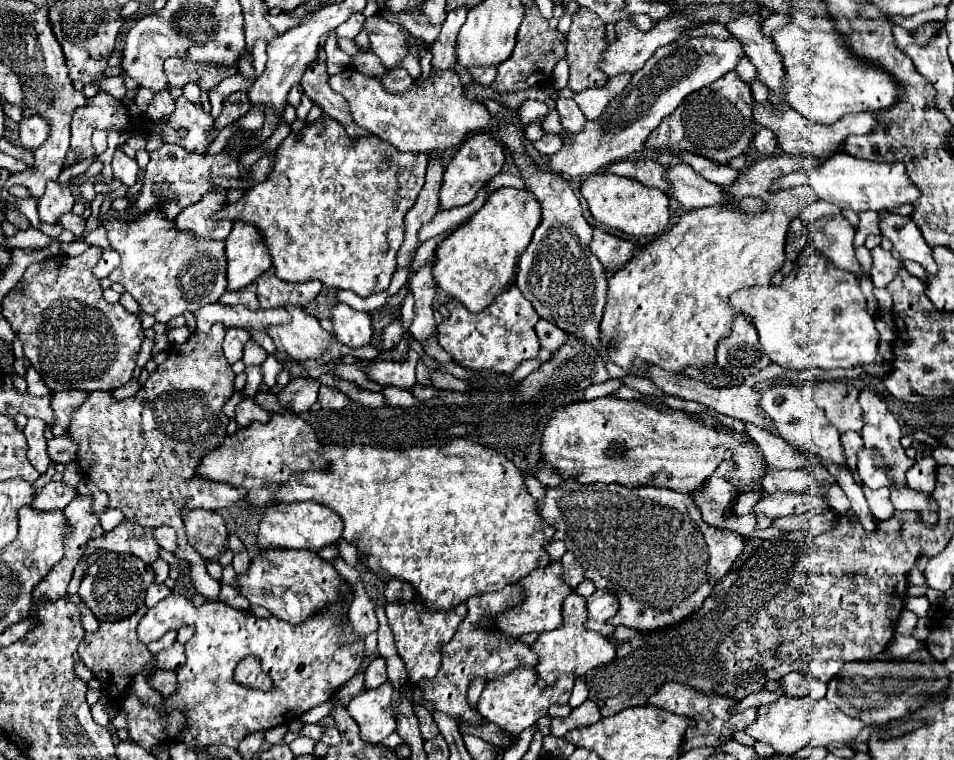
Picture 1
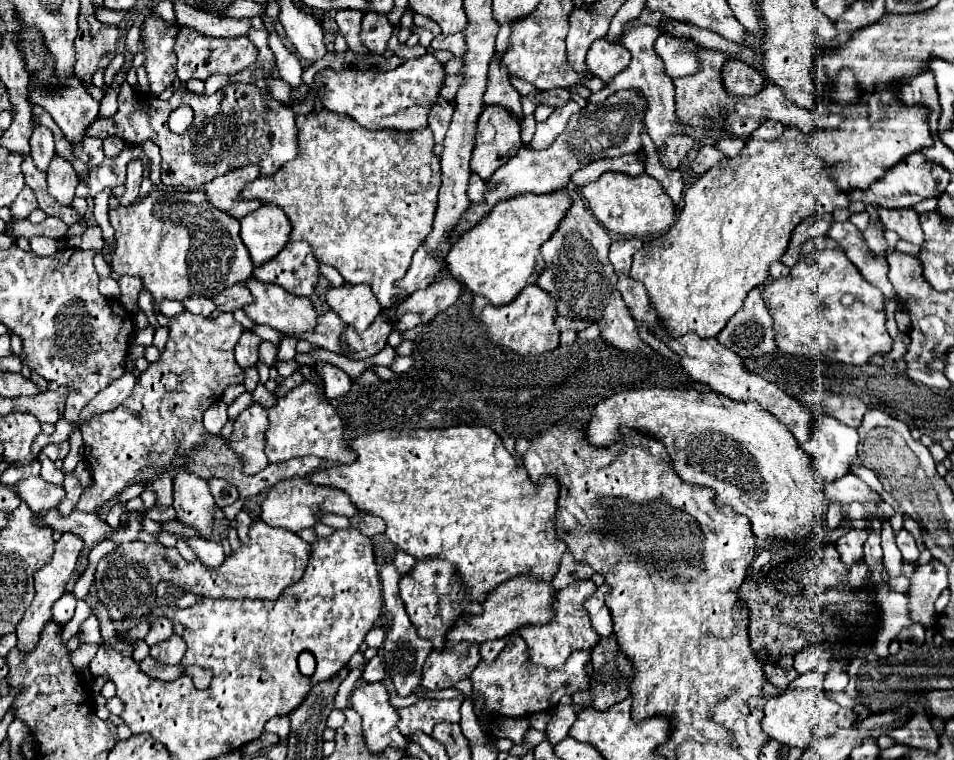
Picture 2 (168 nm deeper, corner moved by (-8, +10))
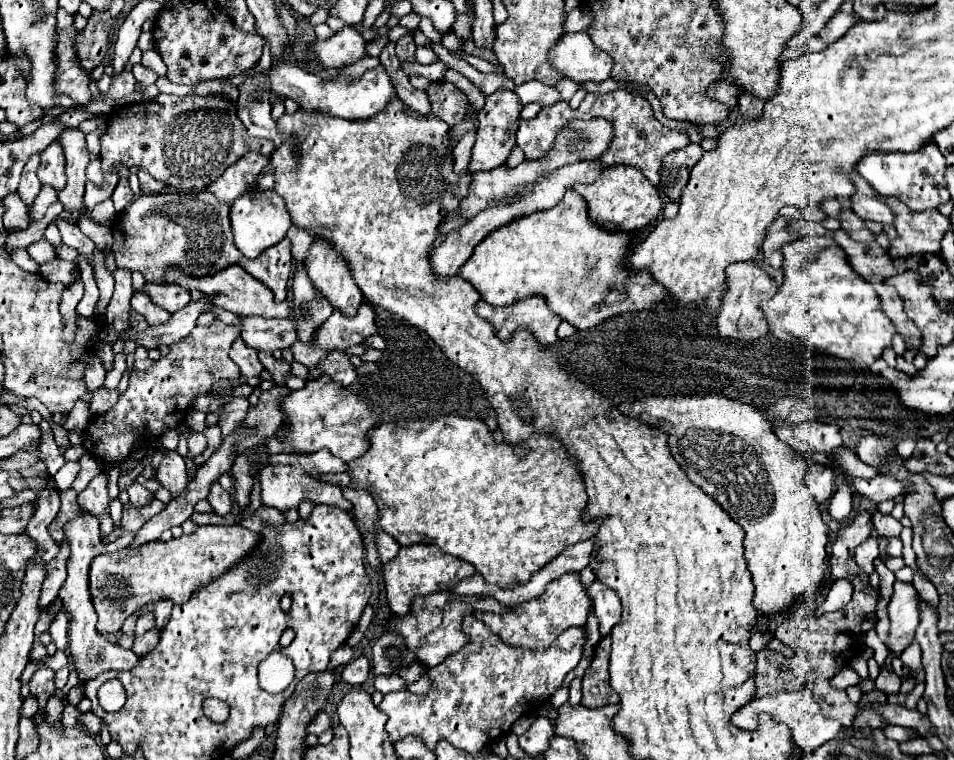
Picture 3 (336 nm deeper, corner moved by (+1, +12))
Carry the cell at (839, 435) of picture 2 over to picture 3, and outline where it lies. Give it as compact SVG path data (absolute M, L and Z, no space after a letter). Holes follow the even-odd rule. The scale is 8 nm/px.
M812 460L808 472L806 472L806 484L812 490L818 504L824 504L830 500L834 492L834 472L826 468L824 464Z

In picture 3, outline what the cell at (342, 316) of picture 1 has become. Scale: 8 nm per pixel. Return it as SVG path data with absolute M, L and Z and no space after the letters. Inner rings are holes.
M314 242L308 252L306 272L316 290L324 294L324 298L344 316L354 316L358 306L364 302L364 296L354 282L346 262L342 256L330 248L326 242Z

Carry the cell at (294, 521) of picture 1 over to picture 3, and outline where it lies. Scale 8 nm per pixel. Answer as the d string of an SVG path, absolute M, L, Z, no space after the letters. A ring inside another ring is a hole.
M264 466L260 472L258 472L258 482L262 486L262 492L260 492L260 502L262 506L272 506L280 512L286 512L290 508L298 508L300 502L304 500L310 500L314 504L328 504L328 506L336 506L336 508L342 508L342 510L352 510L352 504L342 496L342 488L336 486L336 484L328 484L328 482L320 482L312 476L308 476L302 466Z

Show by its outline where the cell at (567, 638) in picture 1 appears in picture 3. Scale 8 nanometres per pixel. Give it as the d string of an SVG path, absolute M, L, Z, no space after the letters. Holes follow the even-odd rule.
M570 572L550 582L542 596L516 606L514 612L504 612L504 614L488 612L486 616L478 616L478 618L486 622L508 646L546 650L564 630L572 626L586 626L588 612L590 612L590 598L586 596L584 586L580 584L580 574Z

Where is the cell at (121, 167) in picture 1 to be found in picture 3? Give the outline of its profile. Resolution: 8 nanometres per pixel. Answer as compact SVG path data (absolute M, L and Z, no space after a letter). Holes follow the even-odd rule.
M120 178L118 186L116 186L114 194L112 194L112 202L114 202L116 212L122 212L130 204L130 200L134 200L134 194L132 194L132 190L128 186L128 180L126 178Z

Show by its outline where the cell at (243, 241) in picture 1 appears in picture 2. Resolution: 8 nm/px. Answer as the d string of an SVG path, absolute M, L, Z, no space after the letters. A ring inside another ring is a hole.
M263 204L241 220L241 240L255 266L269 262L287 244L291 222L275 204Z

